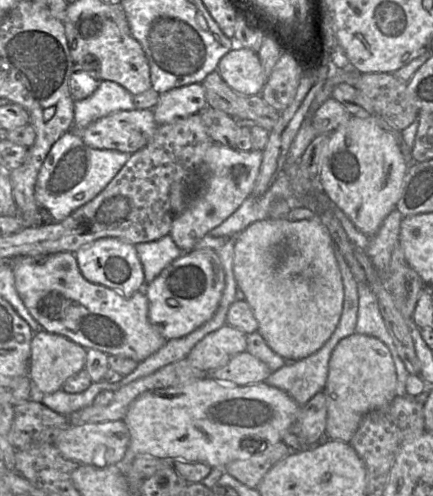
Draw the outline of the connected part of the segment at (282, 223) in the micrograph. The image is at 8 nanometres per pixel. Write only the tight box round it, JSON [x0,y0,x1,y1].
[233,218,344,362]

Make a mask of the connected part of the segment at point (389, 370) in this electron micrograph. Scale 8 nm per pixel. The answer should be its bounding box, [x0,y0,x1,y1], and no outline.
[324,333,396,442]

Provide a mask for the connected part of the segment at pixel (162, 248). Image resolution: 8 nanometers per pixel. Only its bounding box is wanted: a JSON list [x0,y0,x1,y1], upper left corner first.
[135,234,184,284]

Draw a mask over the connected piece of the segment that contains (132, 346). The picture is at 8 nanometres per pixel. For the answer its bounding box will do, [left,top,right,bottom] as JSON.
[13,252,166,363]

